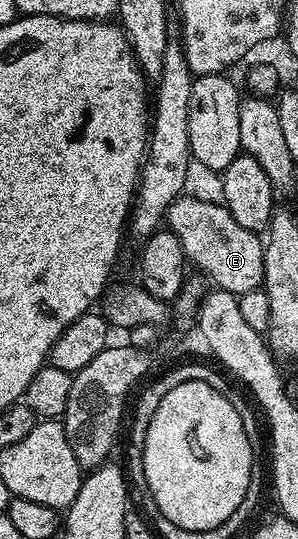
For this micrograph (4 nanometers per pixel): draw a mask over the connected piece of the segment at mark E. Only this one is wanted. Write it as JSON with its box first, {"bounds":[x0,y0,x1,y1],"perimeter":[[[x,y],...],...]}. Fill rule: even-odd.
{"bounds":[166,194,264,297],"perimeter":[[[188,194],[177,197],[166,214],[167,230],[178,237],[185,260],[189,264],[197,263],[201,267],[197,268],[211,282],[213,279],[221,291],[229,291],[239,297],[261,290],[264,282],[264,243],[261,236],[250,229],[242,229],[242,225],[230,217],[228,208],[219,202],[207,203]]]}

